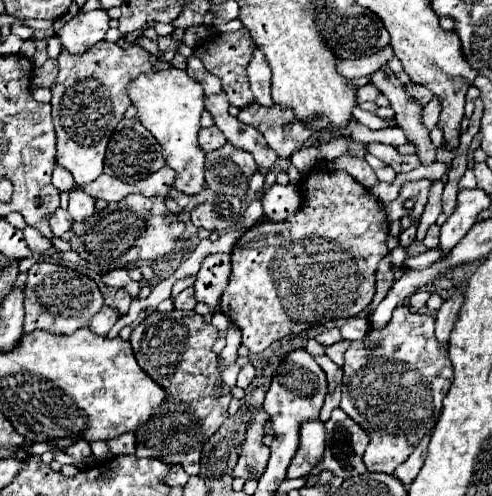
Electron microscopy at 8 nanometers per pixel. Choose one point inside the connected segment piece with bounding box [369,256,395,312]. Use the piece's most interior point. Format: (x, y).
(385, 276)

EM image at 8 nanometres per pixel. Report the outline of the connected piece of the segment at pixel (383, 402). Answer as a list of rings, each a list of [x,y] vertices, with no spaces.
[[[397,306],[391,322],[381,332],[369,334],[369,338],[379,338],[381,342],[375,350],[367,350],[357,340],[345,352],[343,400],[339,408],[371,436],[363,456],[369,472],[393,474],[409,458],[421,436],[425,436],[427,426],[433,428],[439,418],[441,402],[453,382],[453,372],[447,348],[437,346],[433,330],[435,318],[431,314],[417,314],[407,306]]]

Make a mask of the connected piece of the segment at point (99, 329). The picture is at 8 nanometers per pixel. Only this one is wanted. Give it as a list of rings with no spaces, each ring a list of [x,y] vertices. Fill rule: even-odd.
[[[105,306],[105,308],[101,308],[101,310],[91,318],[89,328],[91,328],[95,334],[105,336],[105,334],[113,328],[115,322],[117,322],[117,312],[115,312],[115,308]]]

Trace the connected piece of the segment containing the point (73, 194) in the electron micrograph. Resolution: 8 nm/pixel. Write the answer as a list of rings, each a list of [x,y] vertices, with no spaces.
[[[79,186],[69,192],[69,214],[73,220],[81,222],[95,212],[95,198],[83,192]]]

